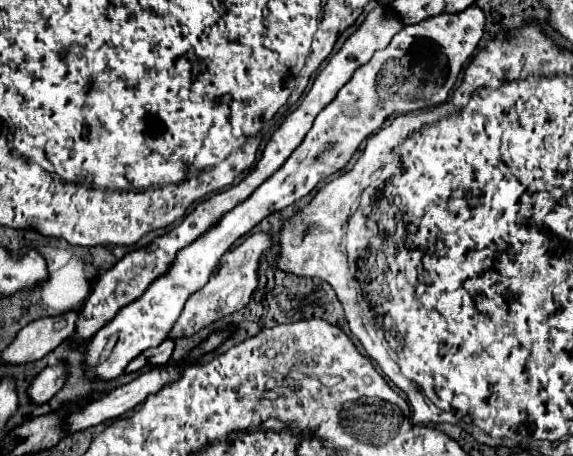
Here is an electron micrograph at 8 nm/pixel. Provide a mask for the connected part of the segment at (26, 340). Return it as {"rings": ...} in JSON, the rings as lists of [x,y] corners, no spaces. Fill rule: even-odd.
{"rings":[[[79,309],[67,311],[57,317],[43,317],[29,325],[25,325],[17,339],[1,353],[1,359],[5,363],[29,363],[45,357],[49,351],[53,351],[57,345],[61,345],[65,339],[69,339],[75,333]]]}

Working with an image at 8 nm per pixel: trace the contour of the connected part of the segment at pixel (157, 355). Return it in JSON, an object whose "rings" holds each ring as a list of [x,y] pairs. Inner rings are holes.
{"rings":[[[165,339],[159,347],[155,349],[149,349],[149,351],[143,351],[129,367],[125,373],[131,373],[131,371],[139,371],[141,367],[145,365],[161,365],[161,363],[167,363],[171,359],[171,353],[173,353],[173,339]]]}

